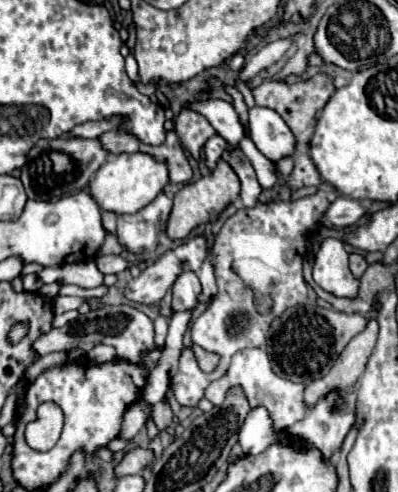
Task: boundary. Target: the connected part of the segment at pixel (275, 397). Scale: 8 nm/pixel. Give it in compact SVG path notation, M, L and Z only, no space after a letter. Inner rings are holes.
M243 348L239 352L235 352L235 356L231 358L231 366L227 370L227 374L213 382L207 390L205 390L205 398L209 400L221 400L221 388L223 390L229 390L231 386L237 386L241 384L245 394L247 394L247 400L251 406L257 406L257 404L263 404L271 418L273 418L273 426L275 430L283 432L287 430L291 424L303 420L303 416L307 414L307 404L303 400L303 384L295 384L291 380L285 380L285 378L279 378L273 370L271 370L271 364L269 364L269 356L265 350L261 348Z

